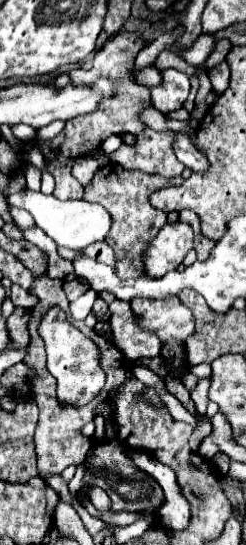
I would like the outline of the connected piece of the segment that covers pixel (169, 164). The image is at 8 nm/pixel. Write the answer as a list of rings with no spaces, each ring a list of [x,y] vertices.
[[[146,129],[136,137],[136,145],[122,145],[118,151],[110,153],[110,161],[122,165],[124,169],[136,169],[146,175],[178,177],[186,165],[176,159],[174,153],[174,131],[152,131]]]

